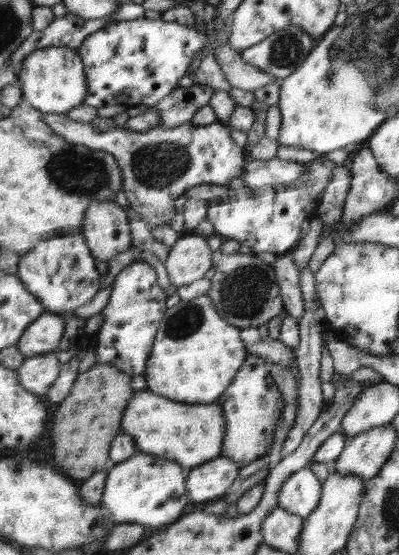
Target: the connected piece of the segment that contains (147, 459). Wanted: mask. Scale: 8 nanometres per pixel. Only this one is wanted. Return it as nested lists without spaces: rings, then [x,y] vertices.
[[[137,452],[127,460],[111,465],[99,505],[109,509],[116,525],[141,524],[146,528],[161,529],[161,526],[175,522],[191,502],[187,483],[189,470],[165,457]]]

